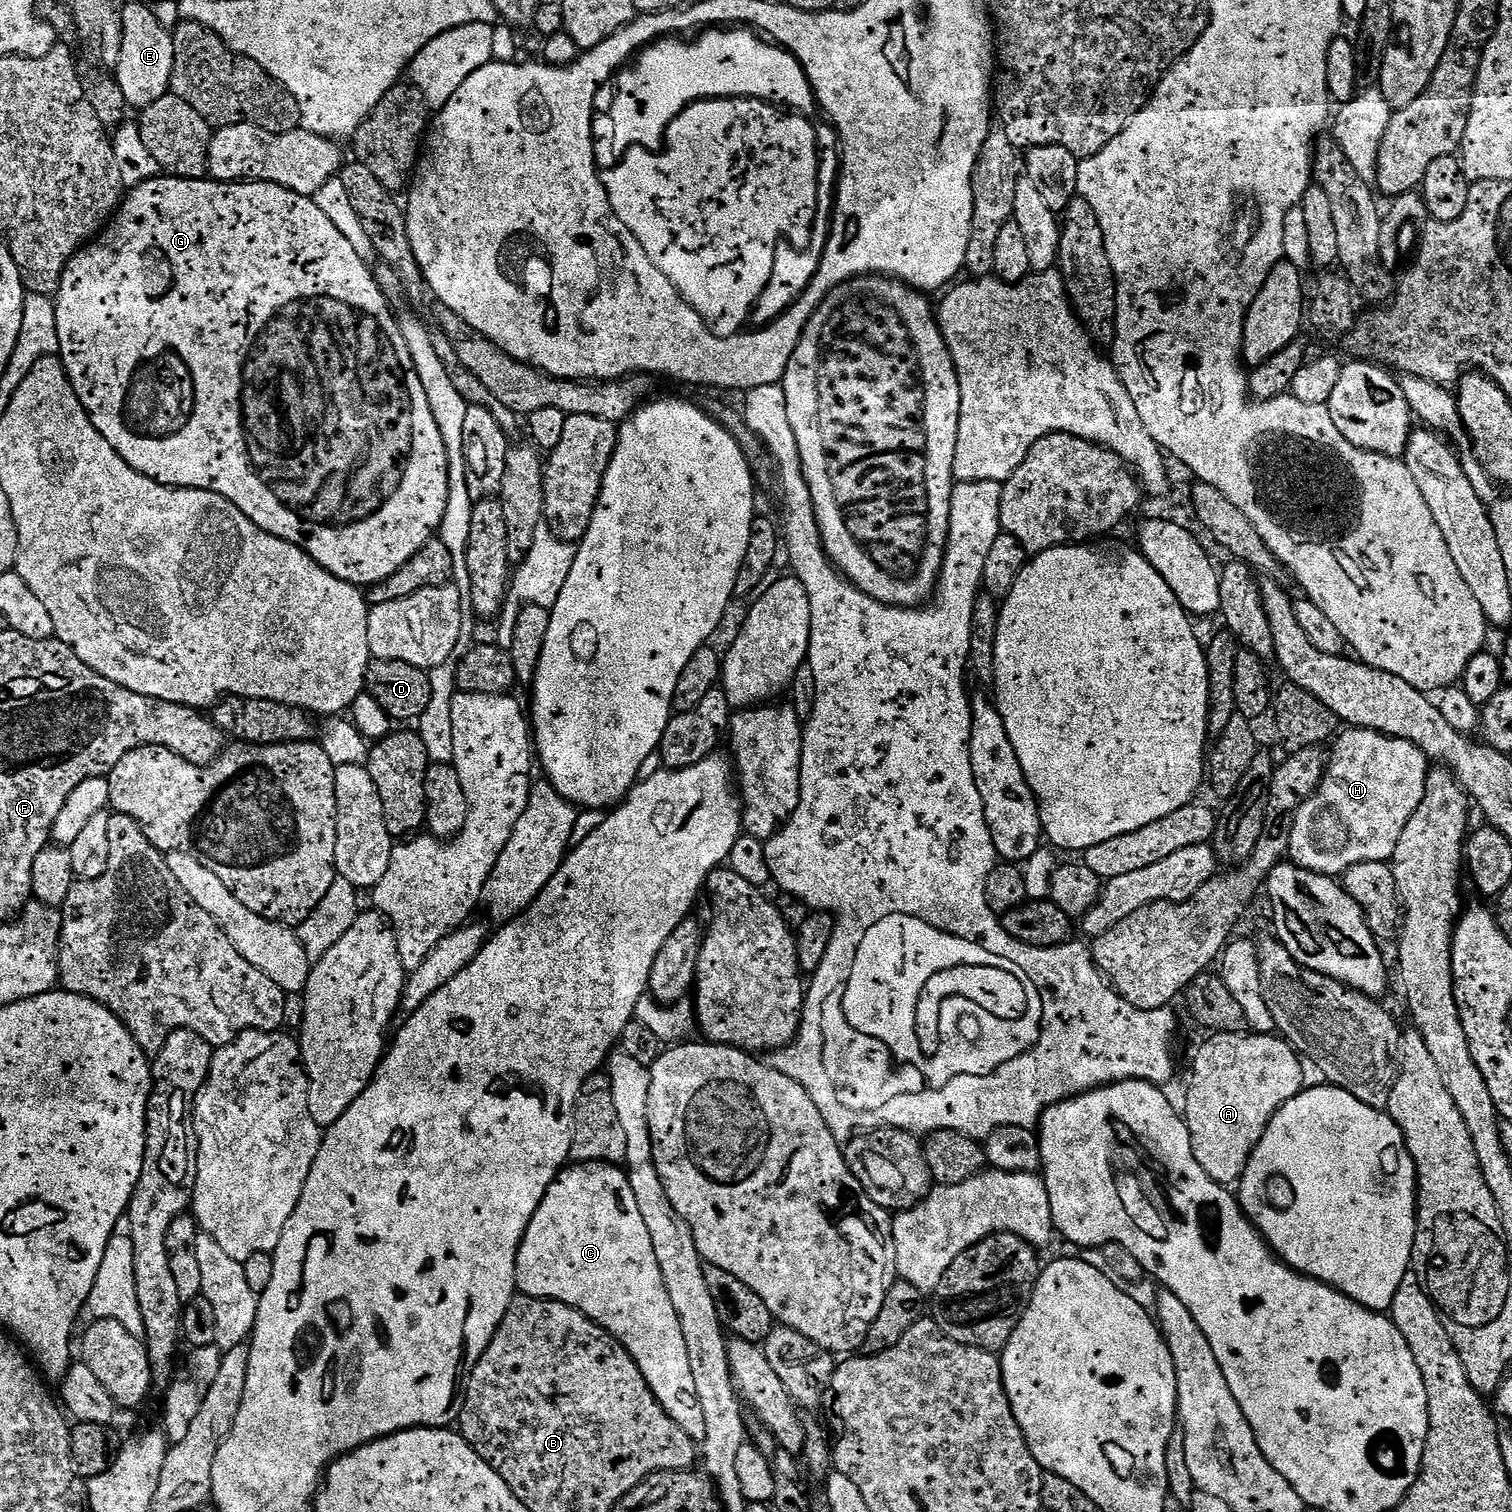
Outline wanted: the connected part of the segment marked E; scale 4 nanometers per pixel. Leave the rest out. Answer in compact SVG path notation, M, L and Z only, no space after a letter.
M125 3L122 14L122 54L114 75L122 94L126 94L129 109L143 110L158 98L169 95L174 74L174 42L172 32L164 29L147 3Z

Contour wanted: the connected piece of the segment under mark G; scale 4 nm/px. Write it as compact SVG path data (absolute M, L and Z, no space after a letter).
M161 174L150 182L142 182L123 197L116 215L110 221L110 226L103 229L99 238L93 239L91 243L81 248L66 266L60 279L60 288L54 297L58 318L58 346L60 347L58 355L74 386L74 394L78 394L98 434L102 434L102 438L106 438L106 442L110 442L110 446L114 446L114 450L118 450L118 454L122 454L122 458L130 466L134 466L138 474L146 474L146 478L167 488L193 488L222 494L222 498L234 502L234 506L238 506L238 510L242 510L242 514L246 514L246 518L250 518L254 526L298 546L330 574L357 586L371 586L390 578L390 574L406 566L406 562L410 562L414 554L423 550L426 542L433 539L440 531L440 523L446 514L446 502L450 494L448 455L446 442L442 442L442 430L438 430L438 422L434 422L434 410L430 410L426 390L422 390L422 378L418 378L418 370L414 370L414 362L410 358L406 338L402 338L400 320L392 313L384 298L385 291L377 283L373 269L371 267L368 269L368 264L364 260L367 259L361 252L354 250L354 246L350 246L350 242L339 232L338 226L334 226L334 222L330 222L330 218L326 218L326 214L318 210L315 199L302 198L297 192L287 191L277 184L221 182L211 178L184 180L181 176Z

